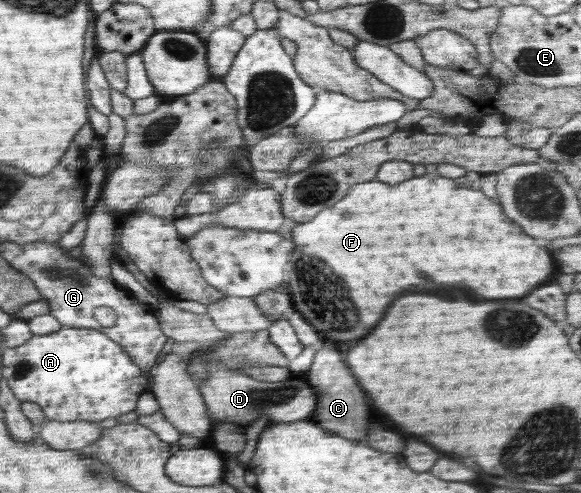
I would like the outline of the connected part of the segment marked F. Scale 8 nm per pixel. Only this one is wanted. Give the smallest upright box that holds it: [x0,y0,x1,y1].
[285,171,556,342]

